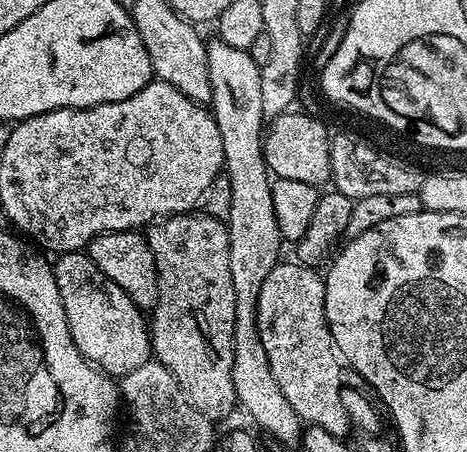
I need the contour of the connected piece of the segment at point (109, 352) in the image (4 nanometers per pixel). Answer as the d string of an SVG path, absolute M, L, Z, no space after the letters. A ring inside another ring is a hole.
M87 251L59 253L54 260L54 271L58 294L62 298L62 310L66 310L66 322L70 326L70 338L74 338L74 346L78 346L78 350L93 366L107 376L119 378L130 374L130 370L138 370L138 366L153 359L150 324L145 313L130 298L130 294L118 286L118 282L110 282L110 278L106 278L106 274L94 266Z

